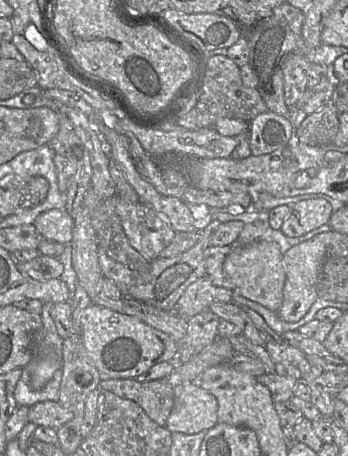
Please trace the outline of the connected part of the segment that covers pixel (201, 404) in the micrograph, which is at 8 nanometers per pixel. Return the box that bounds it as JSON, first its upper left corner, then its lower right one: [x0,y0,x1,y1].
[165,382,218,435]

